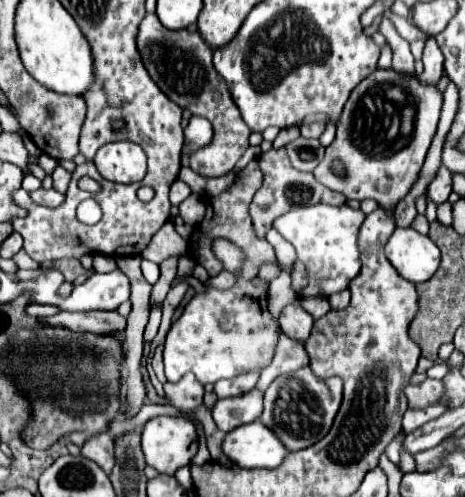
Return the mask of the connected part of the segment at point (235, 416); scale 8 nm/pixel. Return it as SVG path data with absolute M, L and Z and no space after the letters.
M253 389L241 397L219 399L211 411L217 427L225 433L235 429L237 425L253 423L263 413L263 395Z

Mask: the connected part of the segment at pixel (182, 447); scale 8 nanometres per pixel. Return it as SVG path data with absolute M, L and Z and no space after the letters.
M153 417L145 423L141 443L147 465L163 475L173 475L197 453L195 425L185 417Z

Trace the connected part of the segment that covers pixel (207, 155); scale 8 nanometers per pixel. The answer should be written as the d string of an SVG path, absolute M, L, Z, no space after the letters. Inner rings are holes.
M143 19L137 33L137 49L141 53L143 65L155 85L179 107L189 109L193 115L201 115L211 121L213 125L213 141L193 153L191 157L191 169L203 177L223 177L227 175L243 151L249 147L249 127L241 119L241 113L237 105L233 103L225 81L217 75L213 63L211 63L211 49L203 43L199 33L191 33L187 29L183 31L171 31L161 25L159 19Z

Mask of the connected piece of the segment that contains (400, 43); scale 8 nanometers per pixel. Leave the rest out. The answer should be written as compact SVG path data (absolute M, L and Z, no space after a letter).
M383 17L381 25L379 25L379 33L385 35L387 45L393 49L393 67L395 67L395 71L413 73L413 55L409 51L409 43L397 33L391 19Z

